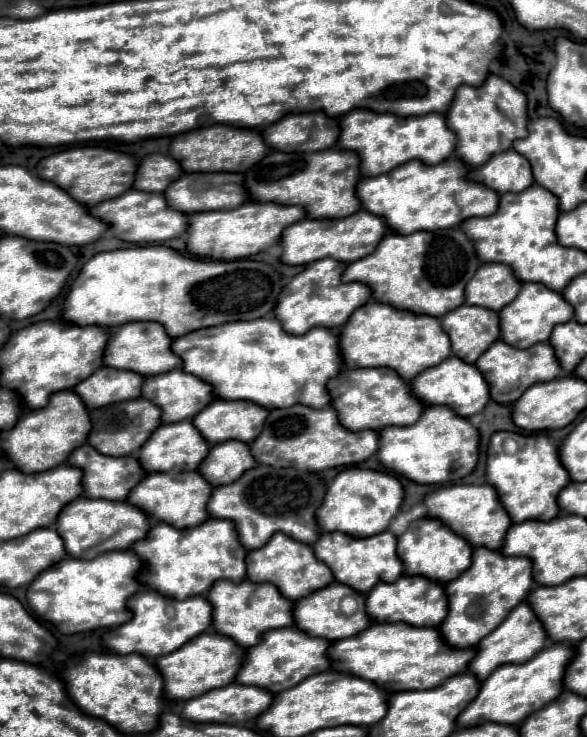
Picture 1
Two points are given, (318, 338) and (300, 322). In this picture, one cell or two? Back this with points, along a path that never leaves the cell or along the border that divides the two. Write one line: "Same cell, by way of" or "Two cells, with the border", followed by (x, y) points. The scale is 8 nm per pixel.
Two cells, with the border (271, 315), (278, 318), (282, 329), (285, 329), (286, 333), (290, 333), (290, 335), (303, 335), (314, 327), (323, 327), (337, 331)

